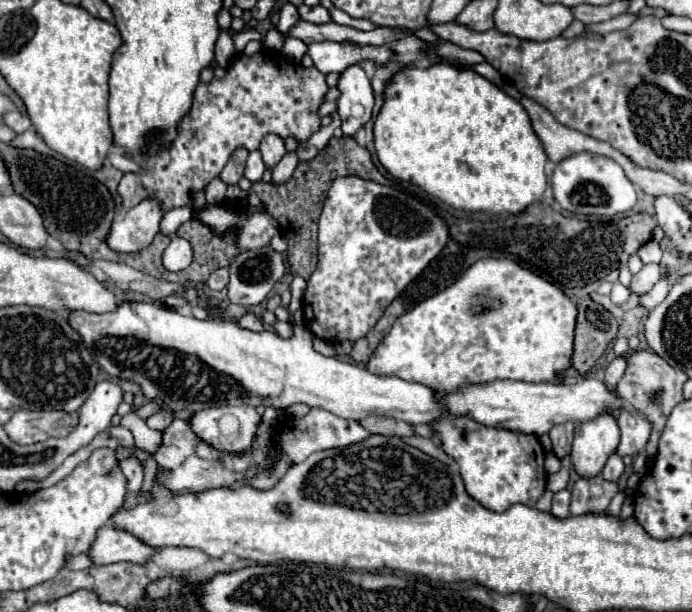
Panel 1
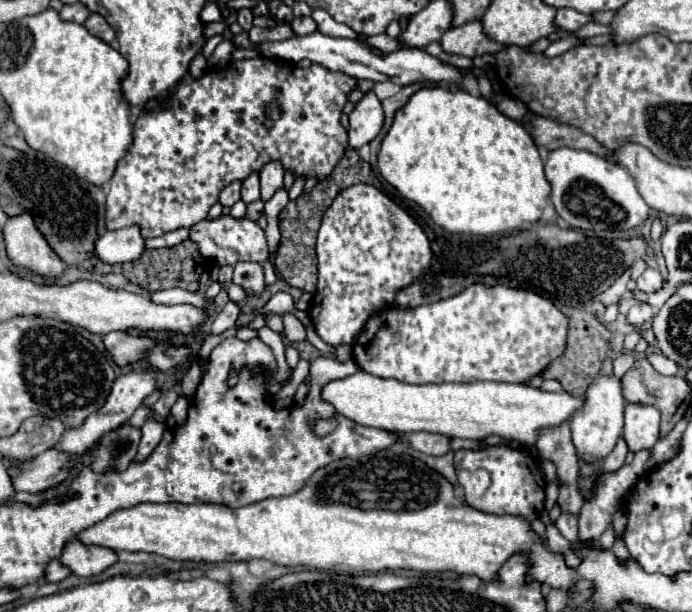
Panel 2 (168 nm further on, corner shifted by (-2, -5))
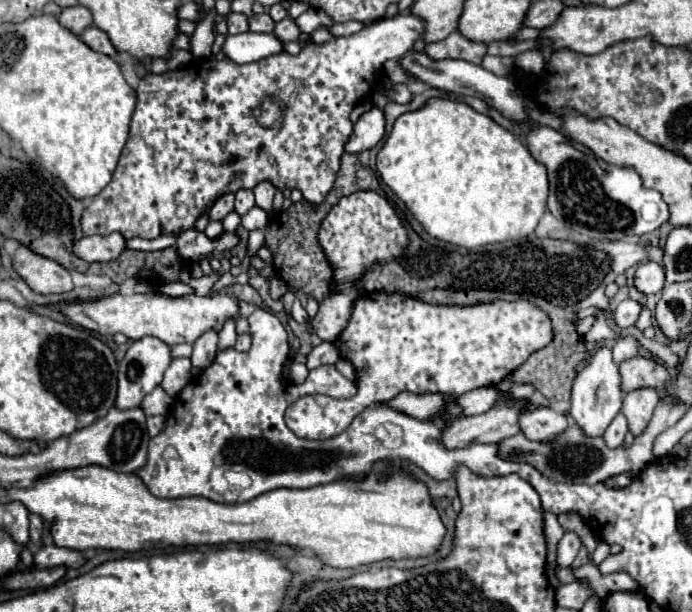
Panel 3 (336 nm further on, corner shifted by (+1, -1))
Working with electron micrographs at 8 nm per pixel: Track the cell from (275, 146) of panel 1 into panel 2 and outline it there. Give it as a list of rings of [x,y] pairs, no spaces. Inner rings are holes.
[[[269,162],[261,172],[259,172],[259,178],[261,178],[261,200],[267,202],[277,190],[283,188],[283,166],[279,162]]]

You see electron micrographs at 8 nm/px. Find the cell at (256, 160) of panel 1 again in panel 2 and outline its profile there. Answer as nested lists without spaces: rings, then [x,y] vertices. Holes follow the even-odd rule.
[[[251,174],[243,186],[241,186],[241,200],[245,204],[251,204],[255,200],[259,200],[259,174]]]

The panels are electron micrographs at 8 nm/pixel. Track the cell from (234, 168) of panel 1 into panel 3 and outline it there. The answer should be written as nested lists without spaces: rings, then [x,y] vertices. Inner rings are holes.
[[[226,192],[224,196],[220,196],[214,202],[214,206],[210,208],[208,216],[210,216],[210,220],[222,220],[232,208],[234,208],[234,194],[232,192]]]

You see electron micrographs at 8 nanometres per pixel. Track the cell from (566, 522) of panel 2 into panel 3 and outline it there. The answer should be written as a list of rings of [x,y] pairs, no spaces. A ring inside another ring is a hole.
[[[566,530],[558,542],[558,564],[568,568],[572,564],[572,560],[576,558],[578,548],[580,548],[580,536],[576,532]]]

